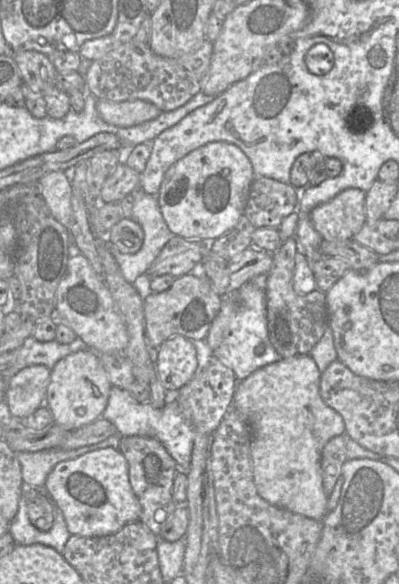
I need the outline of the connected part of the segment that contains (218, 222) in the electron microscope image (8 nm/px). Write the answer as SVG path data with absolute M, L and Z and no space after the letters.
M210 142L191 151L166 171L157 201L166 225L175 236L213 241L237 225L254 179L251 162L238 146Z

